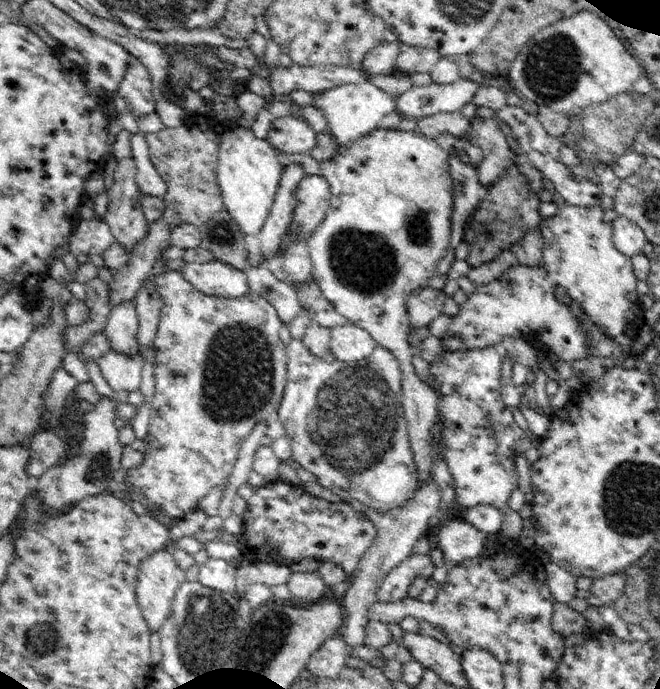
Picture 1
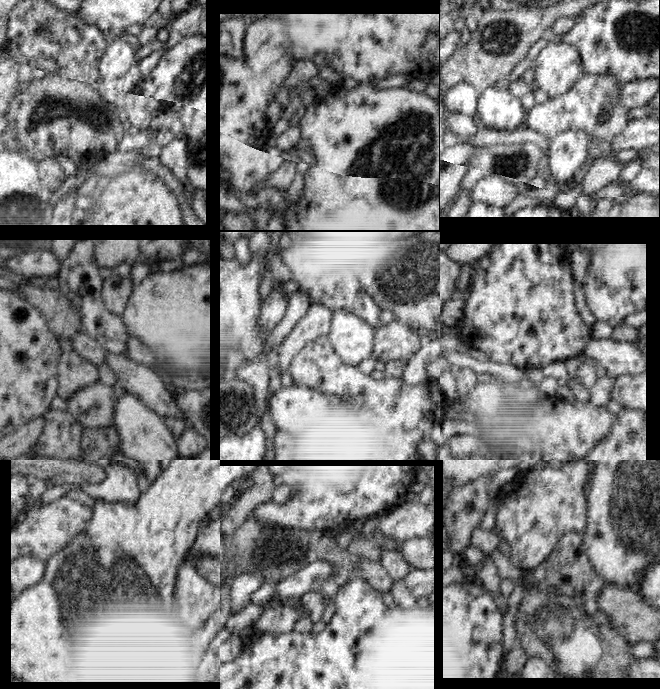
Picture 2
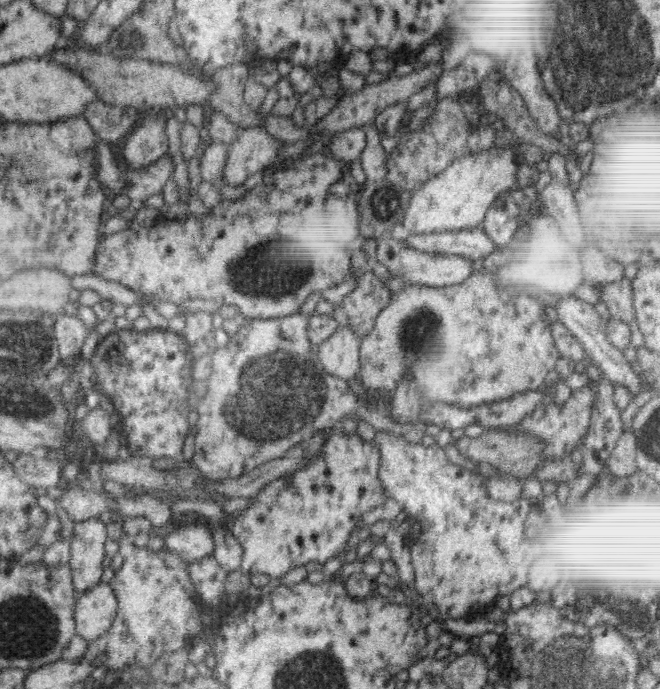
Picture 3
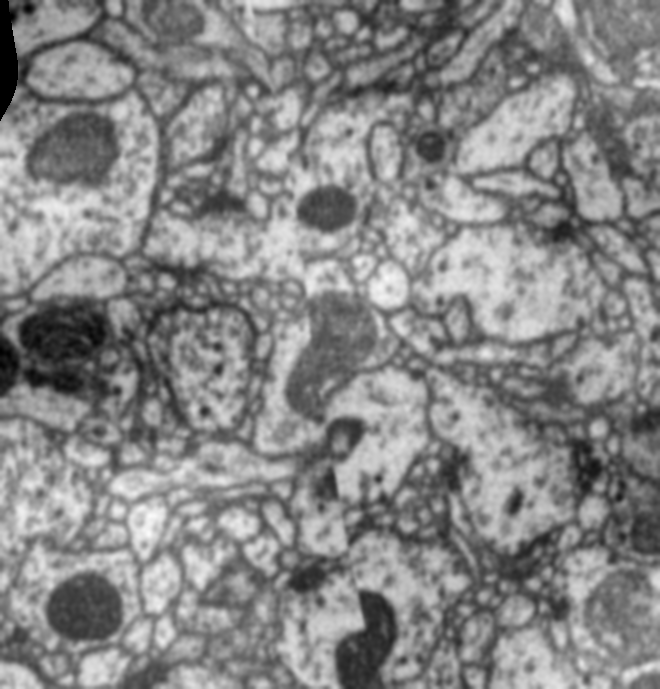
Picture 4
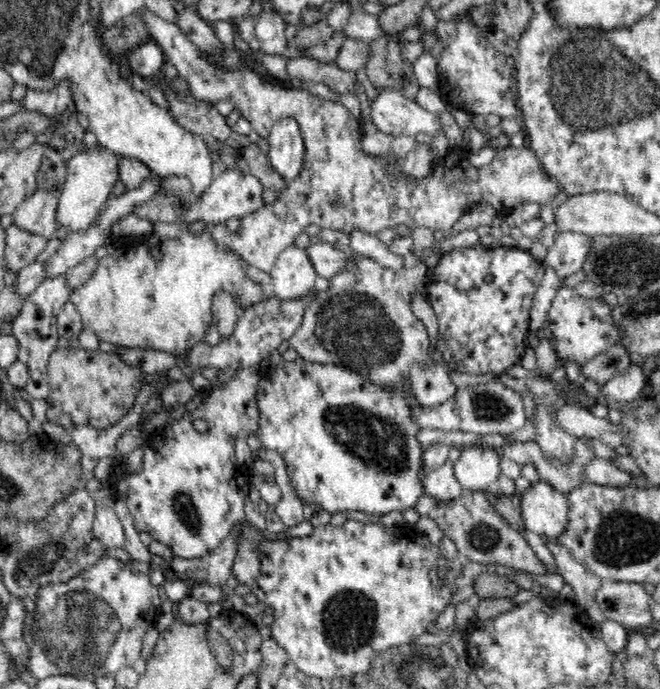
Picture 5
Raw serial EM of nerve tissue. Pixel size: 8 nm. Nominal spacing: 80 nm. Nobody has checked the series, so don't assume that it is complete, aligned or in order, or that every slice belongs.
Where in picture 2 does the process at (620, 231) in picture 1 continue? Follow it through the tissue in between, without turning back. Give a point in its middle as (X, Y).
(116, 59)

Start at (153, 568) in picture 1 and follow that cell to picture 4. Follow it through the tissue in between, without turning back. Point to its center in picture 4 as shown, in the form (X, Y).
(88, 277)

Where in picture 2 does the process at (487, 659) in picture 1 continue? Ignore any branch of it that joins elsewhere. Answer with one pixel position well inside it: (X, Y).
(558, 67)

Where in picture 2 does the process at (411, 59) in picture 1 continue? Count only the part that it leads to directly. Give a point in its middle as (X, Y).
(74, 371)

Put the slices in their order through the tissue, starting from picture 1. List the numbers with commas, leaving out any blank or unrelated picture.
1, 3, 4, 5, 2

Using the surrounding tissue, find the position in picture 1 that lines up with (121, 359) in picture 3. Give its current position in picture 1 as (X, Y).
(258, 541)

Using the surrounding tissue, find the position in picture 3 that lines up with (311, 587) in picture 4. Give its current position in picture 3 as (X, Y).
(249, 607)

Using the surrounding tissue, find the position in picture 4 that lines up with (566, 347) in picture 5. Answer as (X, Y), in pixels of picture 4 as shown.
(128, 410)

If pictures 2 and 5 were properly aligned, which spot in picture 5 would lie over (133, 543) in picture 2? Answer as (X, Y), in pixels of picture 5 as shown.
(59, 56)

